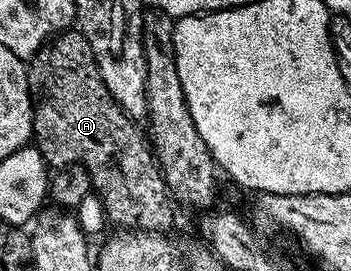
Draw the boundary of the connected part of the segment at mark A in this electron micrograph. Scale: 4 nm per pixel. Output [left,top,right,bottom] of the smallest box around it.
[31,28,176,231]

